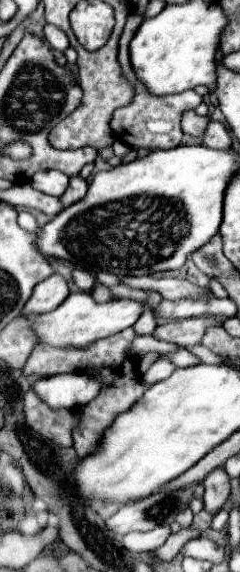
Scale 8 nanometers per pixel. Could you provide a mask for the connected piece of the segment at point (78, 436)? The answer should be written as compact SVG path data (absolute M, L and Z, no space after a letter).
M128 327L108 339L92 343L86 349L56 349L50 345L38 345L30 353L26 365L22 367L22 373L26 373L26 377L28 375L58 375L58 373L80 371L80 373L86 373L100 381L98 397L94 397L90 403L86 403L80 409L78 425L74 427L74 433L72 433L74 449L78 453L78 457L86 457L90 453L90 449L94 449L94 445L98 443L102 431L114 421L114 417L122 411L128 411L130 405L136 403L148 387L136 369L134 357L130 355L130 345L132 345L134 337L136 337L134 329Z

